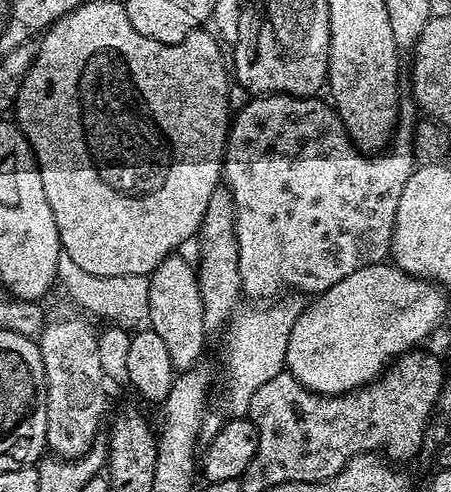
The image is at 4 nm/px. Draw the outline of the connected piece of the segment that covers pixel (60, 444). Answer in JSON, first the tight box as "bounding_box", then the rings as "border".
{"bounding_box":[38,316,106,459],"border":[[[60,316],[43,325],[38,336],[38,349],[44,362],[46,386],[46,444],[47,449],[59,459],[83,456],[95,445],[94,440],[106,408],[106,380],[100,346],[91,328],[80,318]]]}

